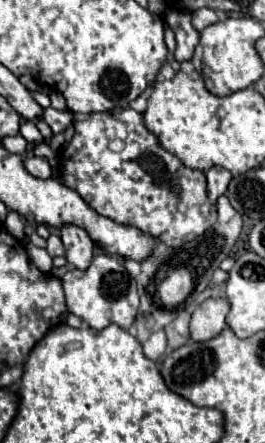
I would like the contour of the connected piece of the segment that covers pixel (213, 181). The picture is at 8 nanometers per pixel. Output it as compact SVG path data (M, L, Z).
M214 166L210 170L206 170L206 180L208 180L208 198L212 202L216 202L218 196L222 196L228 188L230 182L230 172L222 166Z

